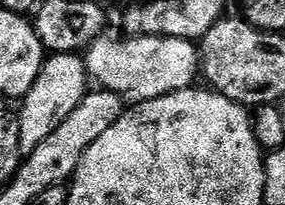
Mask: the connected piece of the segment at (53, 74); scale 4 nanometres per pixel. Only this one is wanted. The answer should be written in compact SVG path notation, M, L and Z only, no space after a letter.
M77 52L56 53L47 56L42 63L40 75L36 75L36 83L26 92L26 96L21 98L22 110L16 113L20 123L20 147L23 154L31 153L72 111L80 104L80 99L88 92L88 74L85 60Z

